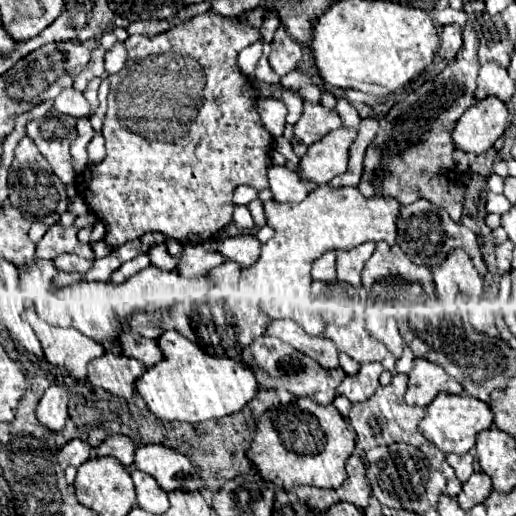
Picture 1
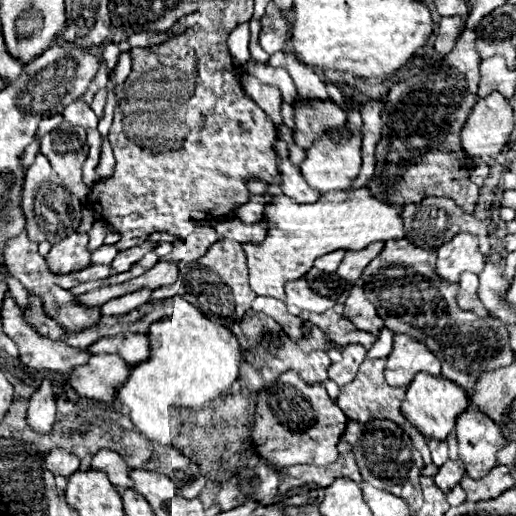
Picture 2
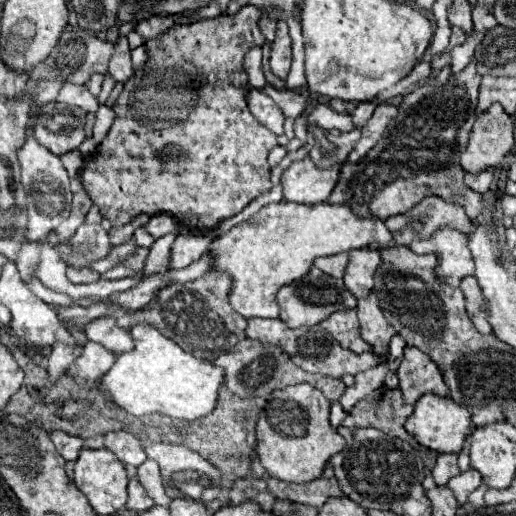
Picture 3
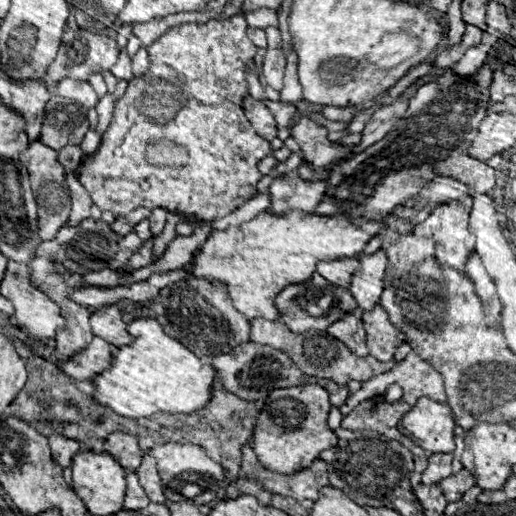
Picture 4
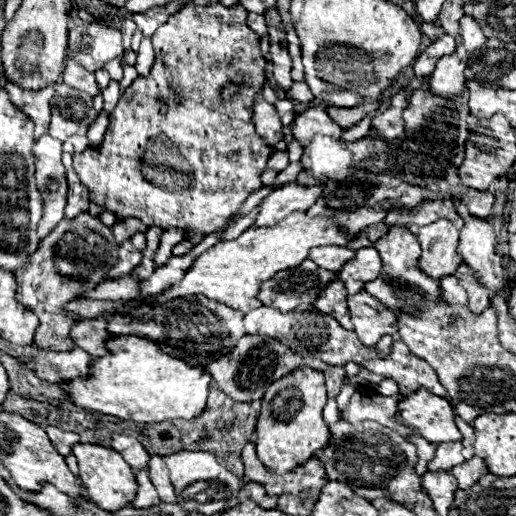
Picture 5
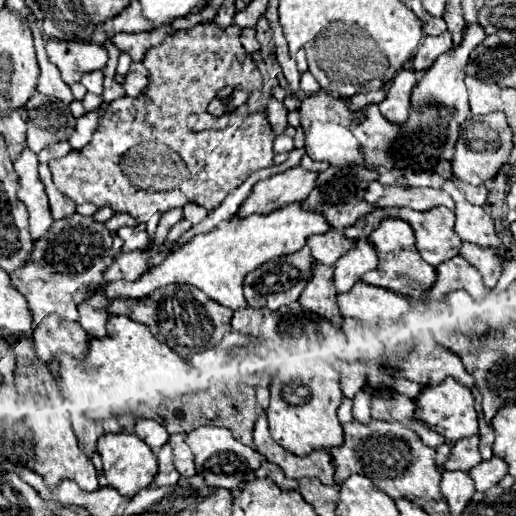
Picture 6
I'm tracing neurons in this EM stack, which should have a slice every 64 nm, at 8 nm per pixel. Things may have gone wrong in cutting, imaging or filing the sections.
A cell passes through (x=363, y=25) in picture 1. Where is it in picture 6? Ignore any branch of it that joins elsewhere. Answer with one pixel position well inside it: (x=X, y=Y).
(x=356, y=33)

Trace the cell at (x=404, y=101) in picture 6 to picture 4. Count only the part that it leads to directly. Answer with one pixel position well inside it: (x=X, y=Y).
(x=378, y=127)

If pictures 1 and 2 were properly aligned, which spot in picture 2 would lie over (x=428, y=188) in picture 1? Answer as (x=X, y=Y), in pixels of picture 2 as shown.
(x=440, y=185)

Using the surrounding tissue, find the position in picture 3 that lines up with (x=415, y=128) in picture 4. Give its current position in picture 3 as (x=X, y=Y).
(x=408, y=137)

